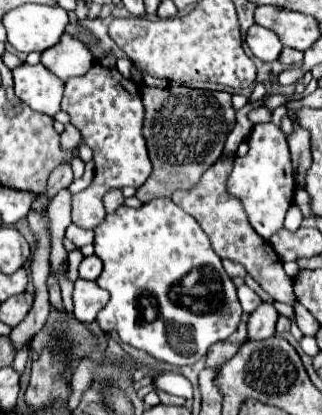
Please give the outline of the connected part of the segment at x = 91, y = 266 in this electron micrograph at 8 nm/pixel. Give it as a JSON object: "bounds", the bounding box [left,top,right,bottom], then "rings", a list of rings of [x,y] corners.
{"bounds":[80,256,102,280],"rings":[[[86,256],[80,262],[80,278],[84,280],[96,280],[102,274],[102,260],[98,256]]]}

